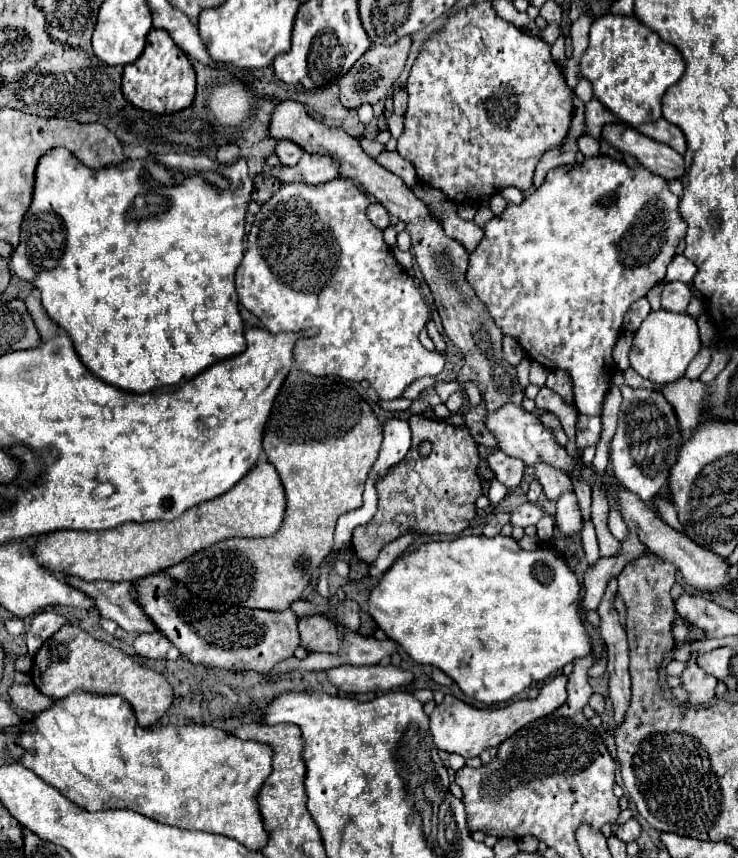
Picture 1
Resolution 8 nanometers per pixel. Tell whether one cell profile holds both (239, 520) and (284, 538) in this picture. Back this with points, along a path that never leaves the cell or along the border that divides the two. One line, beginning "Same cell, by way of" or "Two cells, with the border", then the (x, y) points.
Two cells, with the border (196, 553), (228, 538), (265, 538), (275, 534), (283, 524), (286, 509), (286, 497), (280, 478)

